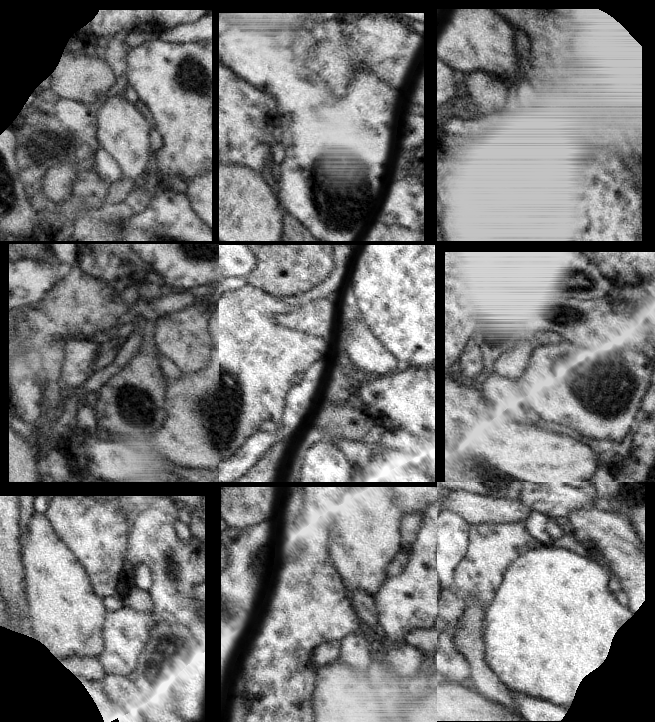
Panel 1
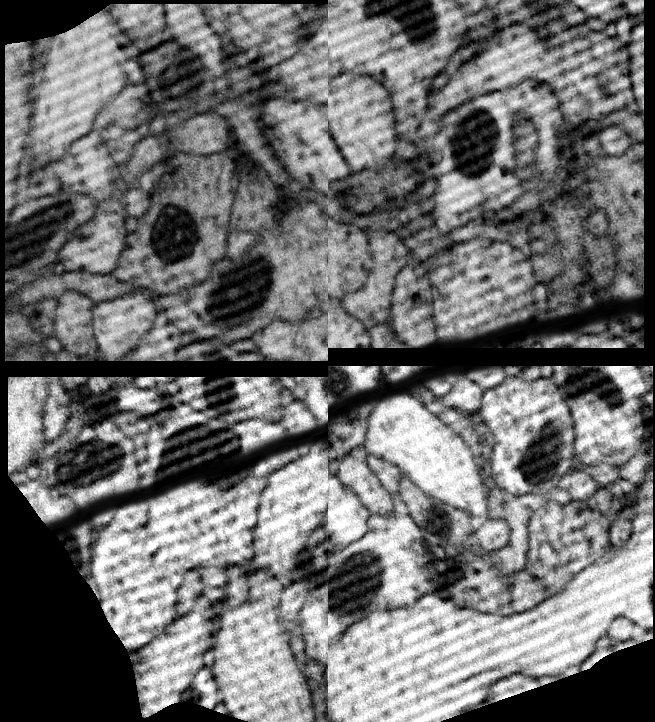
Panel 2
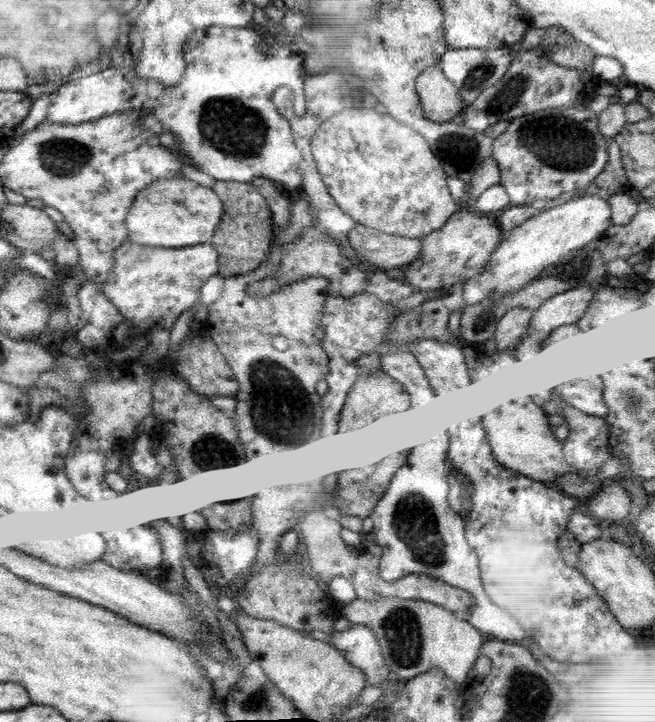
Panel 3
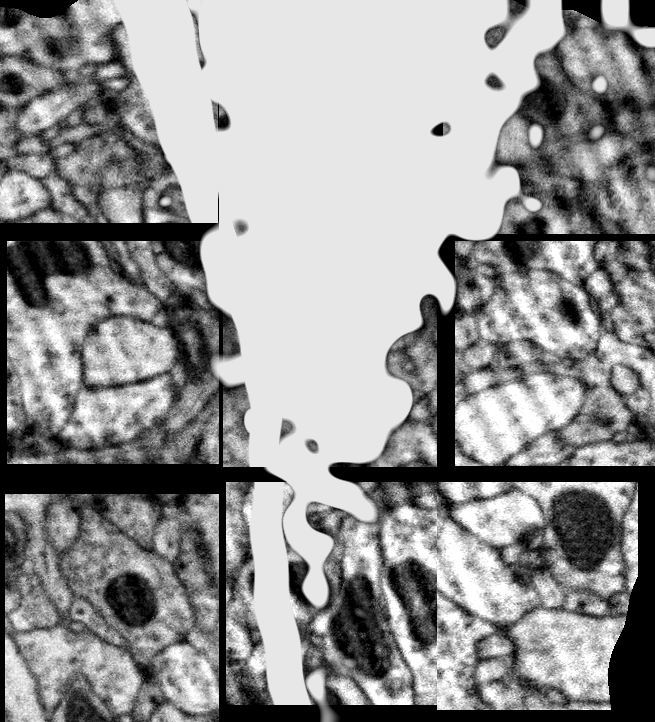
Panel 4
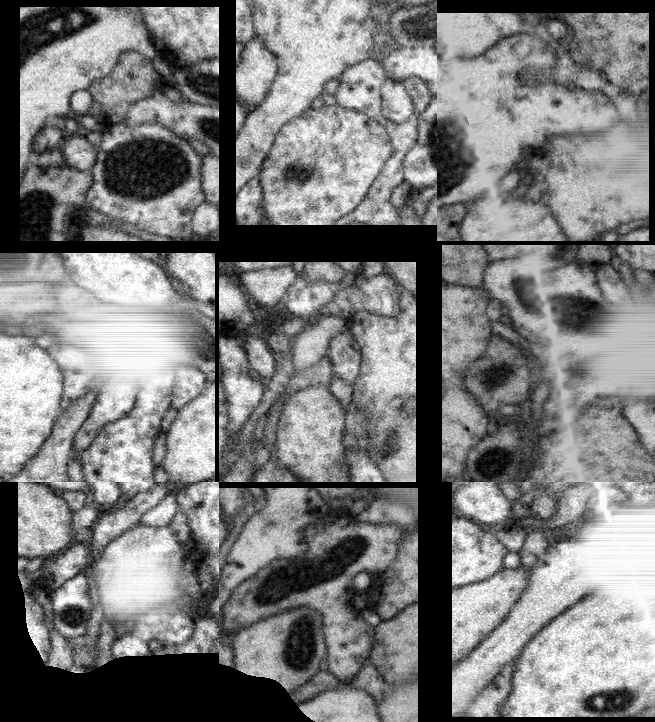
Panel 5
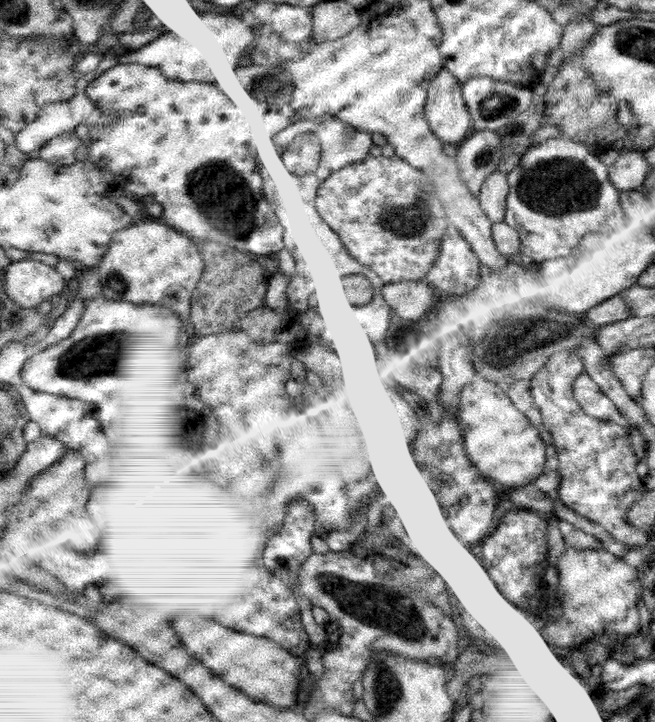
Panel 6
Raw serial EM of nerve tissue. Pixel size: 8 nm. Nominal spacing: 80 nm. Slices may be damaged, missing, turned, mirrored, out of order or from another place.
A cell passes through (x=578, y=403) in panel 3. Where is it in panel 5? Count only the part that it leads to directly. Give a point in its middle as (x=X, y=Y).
(x=118, y=395)

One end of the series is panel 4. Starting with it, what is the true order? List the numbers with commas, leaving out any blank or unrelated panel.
4, 2, 3, 1, 5, 6

